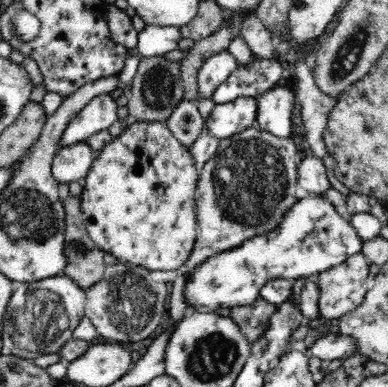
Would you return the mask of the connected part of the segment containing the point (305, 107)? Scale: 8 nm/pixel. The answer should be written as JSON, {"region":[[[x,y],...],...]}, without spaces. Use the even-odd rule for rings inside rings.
{"region":[[[302,60],[296,62],[295,97],[300,103],[301,118],[306,130],[306,138],[312,147],[312,154],[318,158],[324,155],[324,129],[328,116],[339,99],[324,93],[316,87],[313,74]]]}

